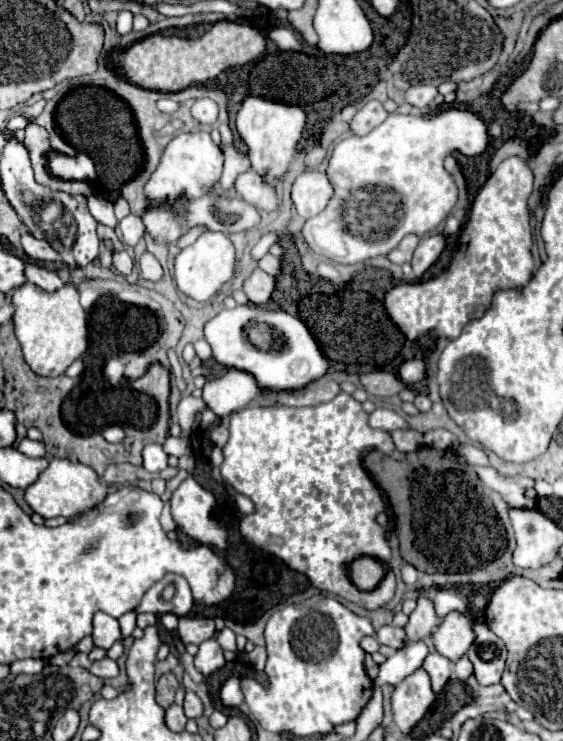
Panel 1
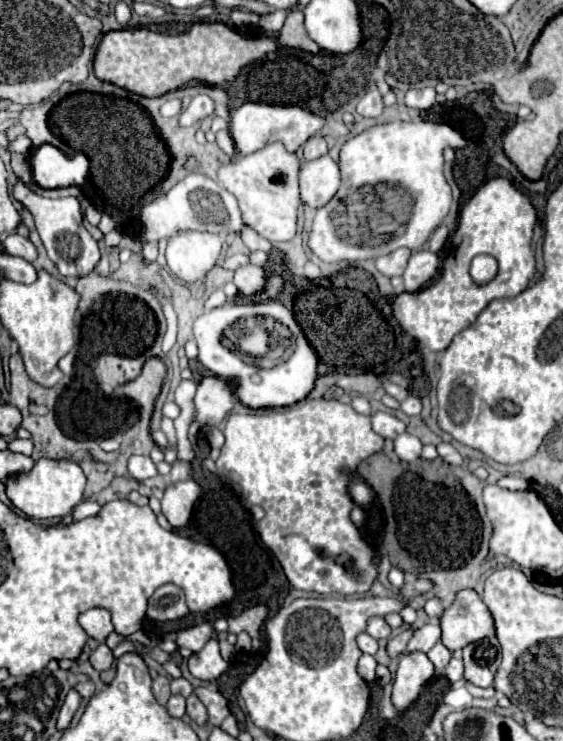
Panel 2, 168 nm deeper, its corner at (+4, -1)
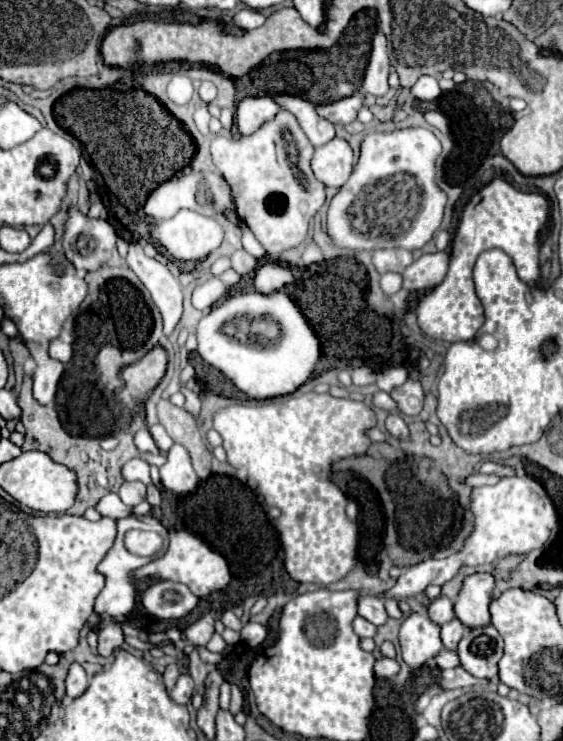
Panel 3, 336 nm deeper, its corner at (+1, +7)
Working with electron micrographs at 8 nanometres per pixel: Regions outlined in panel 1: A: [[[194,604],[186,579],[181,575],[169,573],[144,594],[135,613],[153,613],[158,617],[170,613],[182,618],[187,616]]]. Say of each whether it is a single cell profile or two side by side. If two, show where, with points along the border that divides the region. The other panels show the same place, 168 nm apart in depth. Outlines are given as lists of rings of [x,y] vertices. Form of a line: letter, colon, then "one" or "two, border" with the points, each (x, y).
A: one

